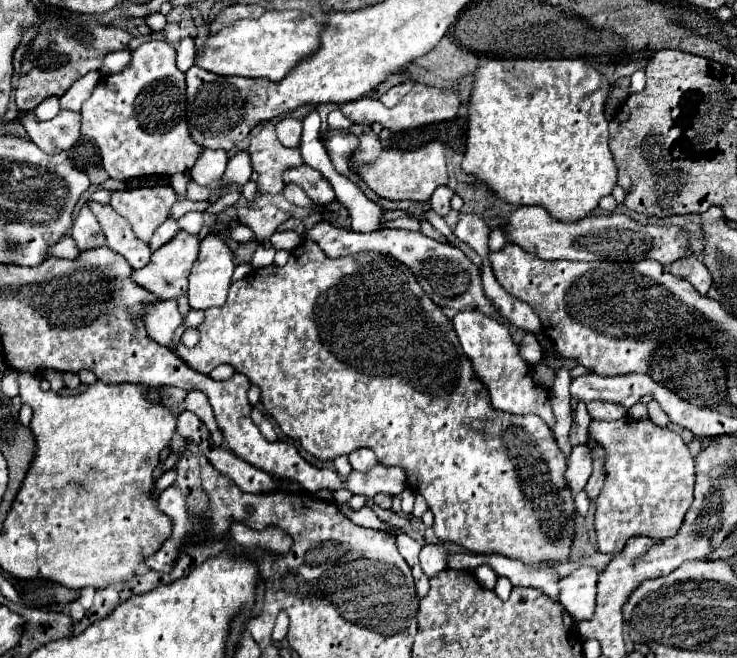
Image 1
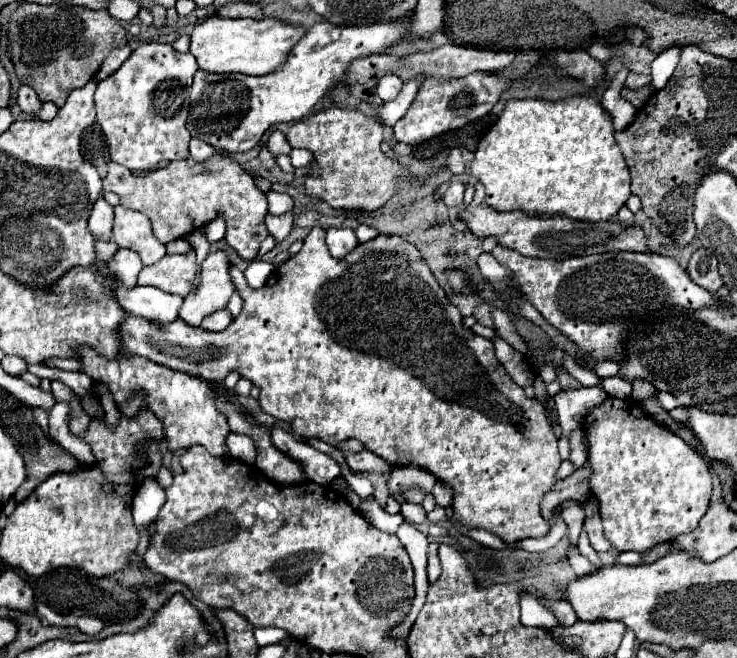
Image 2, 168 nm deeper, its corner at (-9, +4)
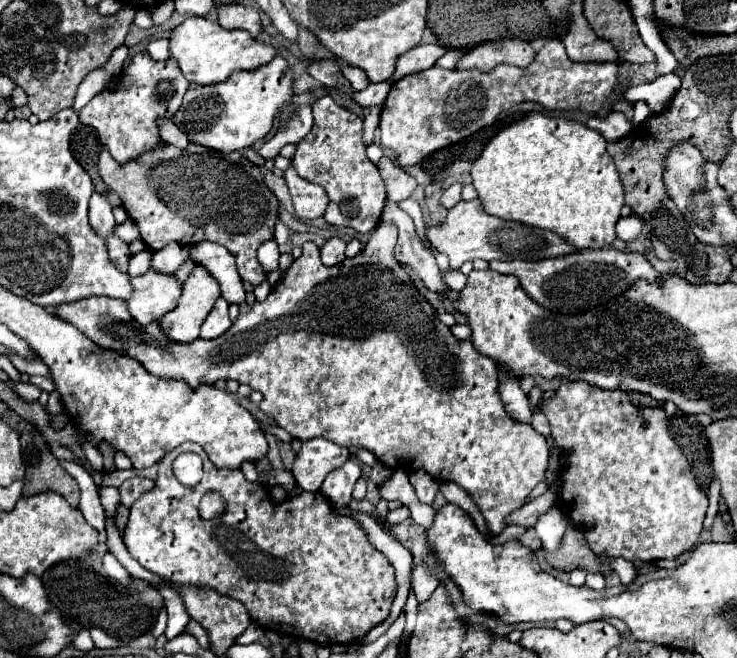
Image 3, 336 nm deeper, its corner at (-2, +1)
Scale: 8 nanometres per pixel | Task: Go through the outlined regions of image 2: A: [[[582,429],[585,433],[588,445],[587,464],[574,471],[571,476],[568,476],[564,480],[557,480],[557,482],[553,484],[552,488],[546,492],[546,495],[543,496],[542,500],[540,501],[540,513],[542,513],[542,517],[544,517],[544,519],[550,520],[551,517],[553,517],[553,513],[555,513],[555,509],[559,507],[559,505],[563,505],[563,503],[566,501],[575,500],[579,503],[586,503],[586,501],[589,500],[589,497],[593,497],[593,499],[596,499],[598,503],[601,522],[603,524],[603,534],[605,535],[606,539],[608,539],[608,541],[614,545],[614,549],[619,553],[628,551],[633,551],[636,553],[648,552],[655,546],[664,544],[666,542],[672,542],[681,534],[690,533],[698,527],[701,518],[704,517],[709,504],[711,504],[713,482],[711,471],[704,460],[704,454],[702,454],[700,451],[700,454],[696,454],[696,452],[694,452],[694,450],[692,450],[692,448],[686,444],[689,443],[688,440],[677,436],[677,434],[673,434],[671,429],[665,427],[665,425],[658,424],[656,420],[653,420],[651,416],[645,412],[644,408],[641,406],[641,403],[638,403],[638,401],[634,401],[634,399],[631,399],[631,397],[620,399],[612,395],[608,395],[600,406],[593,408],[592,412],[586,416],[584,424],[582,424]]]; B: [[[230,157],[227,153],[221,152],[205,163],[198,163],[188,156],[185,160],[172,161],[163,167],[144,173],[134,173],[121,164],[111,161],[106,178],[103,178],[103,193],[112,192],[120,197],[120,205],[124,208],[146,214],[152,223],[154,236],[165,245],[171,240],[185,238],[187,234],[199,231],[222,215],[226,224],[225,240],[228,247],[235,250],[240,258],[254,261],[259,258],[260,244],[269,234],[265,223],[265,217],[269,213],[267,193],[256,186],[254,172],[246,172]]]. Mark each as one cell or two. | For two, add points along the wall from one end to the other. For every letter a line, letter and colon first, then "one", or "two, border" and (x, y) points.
A: two, border (588, 462), (590, 468), (588, 486), (591, 496)
B: one

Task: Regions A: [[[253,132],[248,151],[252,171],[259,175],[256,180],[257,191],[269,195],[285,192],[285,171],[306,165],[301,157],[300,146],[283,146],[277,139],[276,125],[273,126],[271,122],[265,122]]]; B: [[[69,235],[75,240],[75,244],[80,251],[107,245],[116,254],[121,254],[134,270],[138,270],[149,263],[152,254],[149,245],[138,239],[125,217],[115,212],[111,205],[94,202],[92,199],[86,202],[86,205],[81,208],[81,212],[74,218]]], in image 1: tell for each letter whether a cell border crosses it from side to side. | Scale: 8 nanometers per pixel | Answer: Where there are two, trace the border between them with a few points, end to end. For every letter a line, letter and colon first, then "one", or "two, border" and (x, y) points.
A: one
B: two, border (87, 204), (101, 227), (106, 244)

